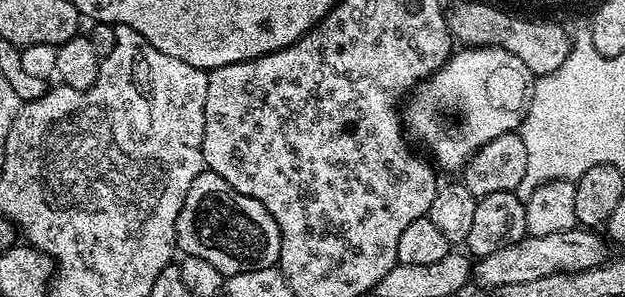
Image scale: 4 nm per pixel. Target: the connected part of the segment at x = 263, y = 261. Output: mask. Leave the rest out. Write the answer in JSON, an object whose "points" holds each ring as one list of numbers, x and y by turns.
{"points":[[204,171,196,175,176,223,177,248,185,256,208,259,223,275,272,268,278,264,282,236,272,215,256,199,240,195,220,175]]}

